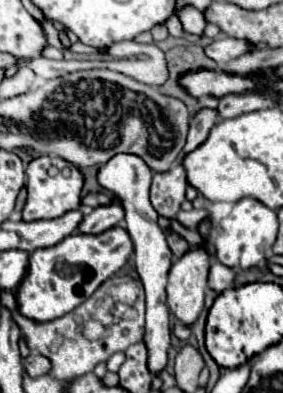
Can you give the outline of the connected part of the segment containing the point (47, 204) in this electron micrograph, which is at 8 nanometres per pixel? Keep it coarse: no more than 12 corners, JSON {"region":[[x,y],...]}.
{"region":[[57,156],[27,164],[23,220],[79,210],[81,170]]}

